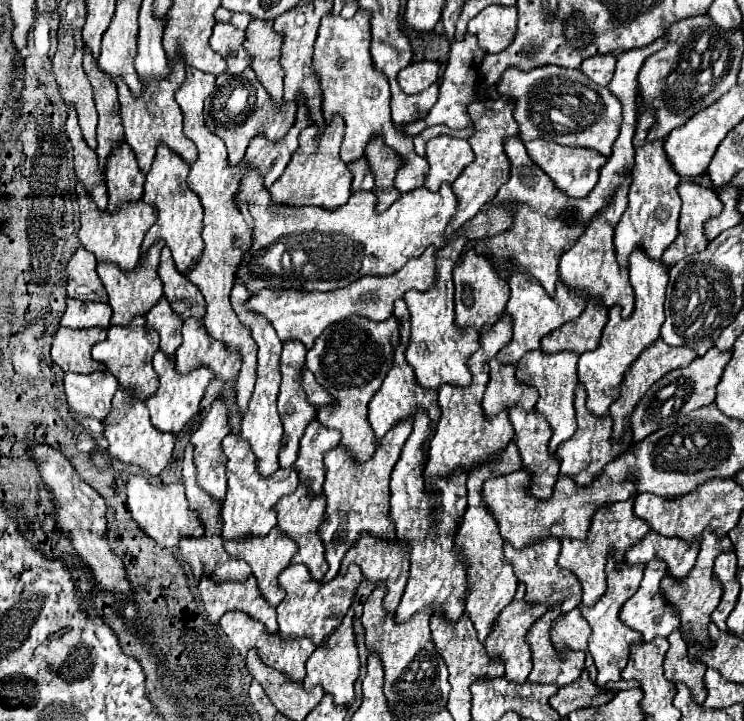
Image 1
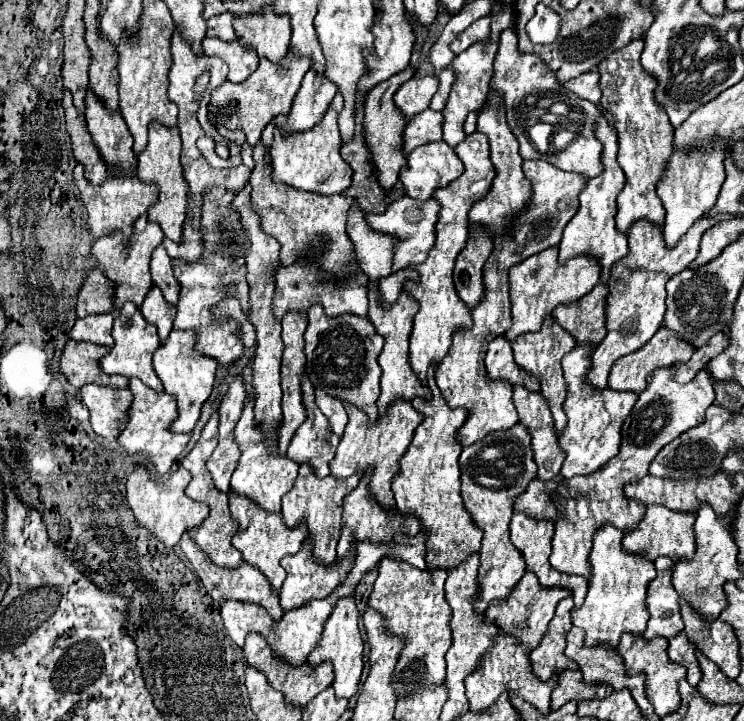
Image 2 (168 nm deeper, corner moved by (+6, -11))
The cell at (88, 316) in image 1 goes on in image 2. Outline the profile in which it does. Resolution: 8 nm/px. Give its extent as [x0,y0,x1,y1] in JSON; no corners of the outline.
[70,314,112,346]

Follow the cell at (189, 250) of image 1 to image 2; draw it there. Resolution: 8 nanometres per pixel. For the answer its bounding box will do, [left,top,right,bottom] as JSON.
[136,122,188,240]

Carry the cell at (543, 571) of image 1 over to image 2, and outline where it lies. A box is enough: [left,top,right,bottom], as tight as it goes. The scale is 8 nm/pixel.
[510,514,588,608]

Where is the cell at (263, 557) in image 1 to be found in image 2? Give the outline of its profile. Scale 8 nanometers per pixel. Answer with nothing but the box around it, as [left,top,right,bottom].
[228,490,308,590]

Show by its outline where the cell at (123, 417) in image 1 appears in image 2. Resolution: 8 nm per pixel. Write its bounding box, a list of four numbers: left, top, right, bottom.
[118,378,192,476]

